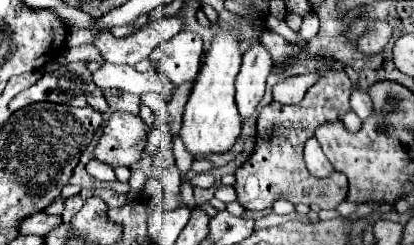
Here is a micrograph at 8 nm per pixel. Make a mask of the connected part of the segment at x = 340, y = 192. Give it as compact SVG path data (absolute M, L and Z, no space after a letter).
M321 68L317 82L307 90L299 104L271 102L259 110L255 146L249 160L235 170L237 202L245 210L269 210L275 200L289 200L291 204L317 204L323 210L335 210L347 198L347 178L331 174L329 178L315 178L309 174L303 160L303 142L315 134L325 122L337 122L349 110L351 80L345 70Z

